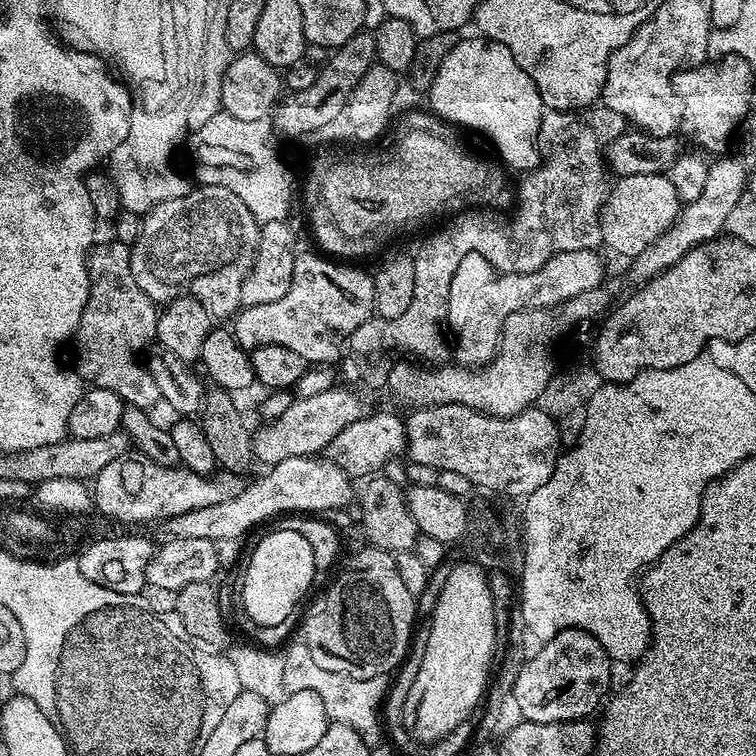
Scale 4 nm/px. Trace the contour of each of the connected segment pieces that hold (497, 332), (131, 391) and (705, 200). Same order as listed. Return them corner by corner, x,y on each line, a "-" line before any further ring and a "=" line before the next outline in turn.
590,249
563,252
530,274
496,274
488,282
452,283
448,288
446,313
447,331
456,335
451,359
463,367
475,370
496,355
505,318
520,311
522,306
551,308
563,304
565,300
573,300
583,292
599,289
600,279
604,276
604,264
599,254
599,251
=
97,243
88,253
88,301
84,307
85,317
75,334
76,364
81,381
91,382
95,387
105,388
120,396
125,405
133,404
152,410
161,403
158,386
143,363
136,364
136,343
144,343
156,335
157,305
134,282
130,274
129,245
=
732,156
713,159
708,165
705,189
698,194
698,198
687,201
666,233
660,235
650,246
646,246
641,254
631,259
632,266
628,270
628,276
634,284
652,280
674,262
680,261
690,249
717,239
724,229
730,211
745,193
747,177
748,172
738,159

